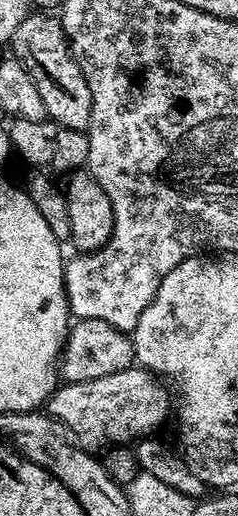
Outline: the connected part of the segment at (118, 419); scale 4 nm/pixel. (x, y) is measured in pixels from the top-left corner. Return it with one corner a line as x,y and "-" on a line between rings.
133,365
89,383
57,386
46,404
46,411
63,423
73,436
81,435
103,445
124,445
151,436
167,421
168,391
159,382
163,383
153,372

